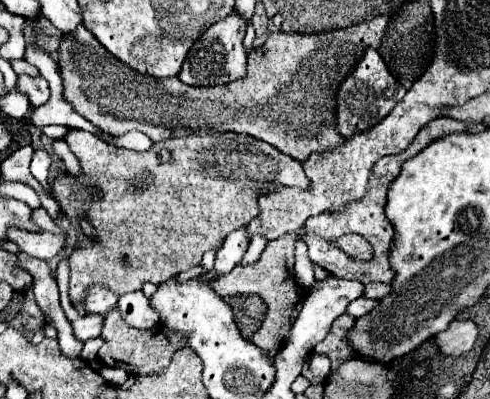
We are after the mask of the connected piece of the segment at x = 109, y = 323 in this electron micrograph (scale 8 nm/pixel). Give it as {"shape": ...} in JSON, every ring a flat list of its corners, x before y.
{"shape":[[118,308,112,309,104,317,103,328,107,328,107,333,103,333,105,345,99,349,97,357,105,365,125,369,129,375,149,375,149,373,151,375,161,375,169,367,173,353,187,345,183,335,171,333,171,329,167,329,163,325,151,327,151,329,135,329,135,327,131,327,121,317]]}

